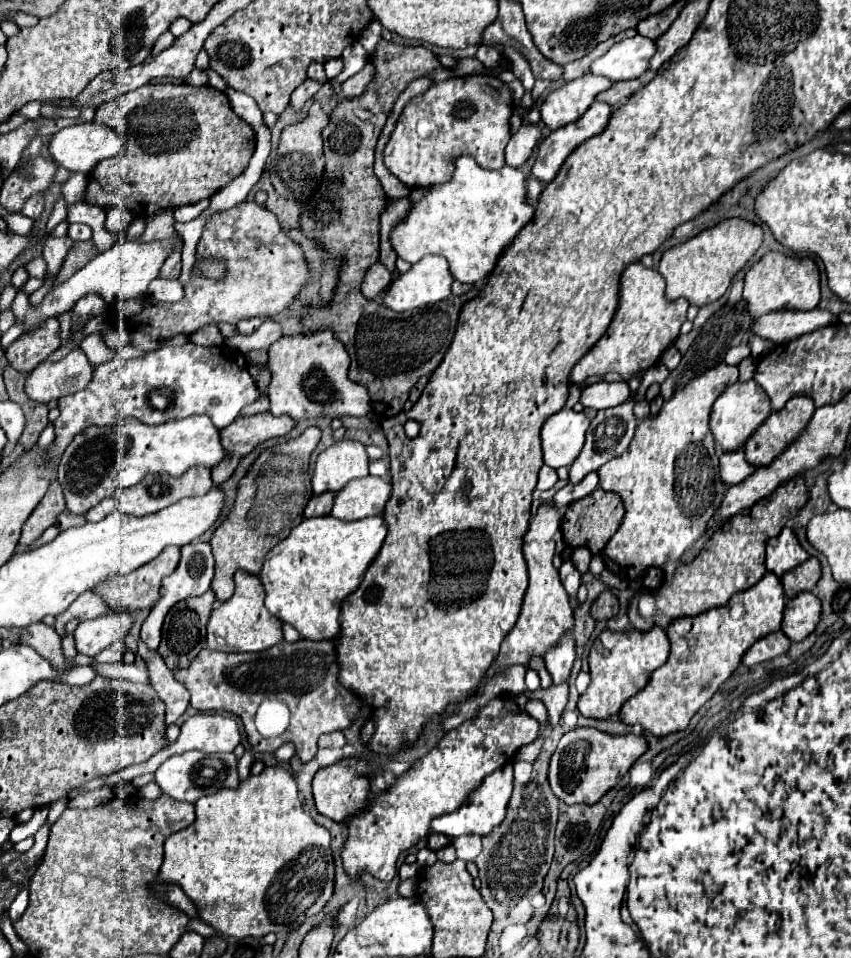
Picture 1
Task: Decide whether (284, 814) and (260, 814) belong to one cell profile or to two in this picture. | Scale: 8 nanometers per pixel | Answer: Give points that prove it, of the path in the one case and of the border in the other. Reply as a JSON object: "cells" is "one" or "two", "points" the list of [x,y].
{"cells":"one","points":[[264,823]]}

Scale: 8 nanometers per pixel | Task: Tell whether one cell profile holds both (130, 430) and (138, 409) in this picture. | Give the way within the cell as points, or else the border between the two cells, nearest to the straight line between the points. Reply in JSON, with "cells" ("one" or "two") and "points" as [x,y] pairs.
{"cells":"two","points":[[91,427],[119,426],[124,420],[130,418],[136,419],[145,425],[158,425],[167,423],[167,421],[177,420]]}

